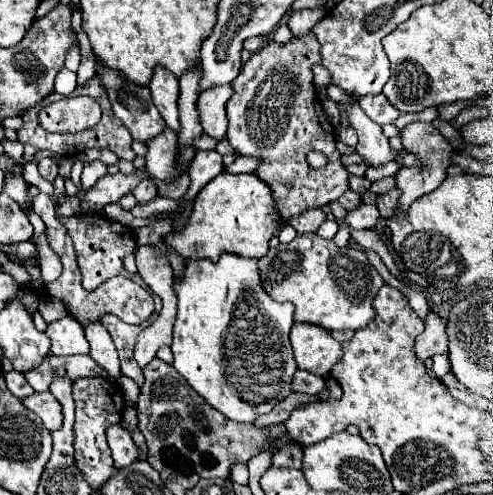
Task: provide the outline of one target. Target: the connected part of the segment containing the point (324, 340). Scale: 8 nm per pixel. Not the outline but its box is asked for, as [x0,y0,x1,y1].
[291,324,343,376]

